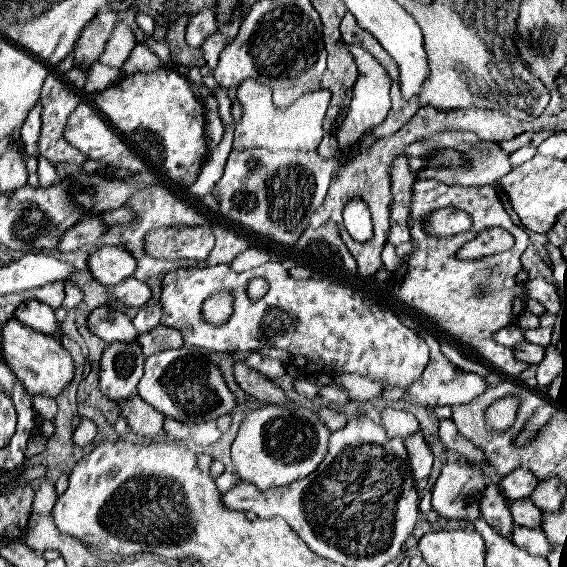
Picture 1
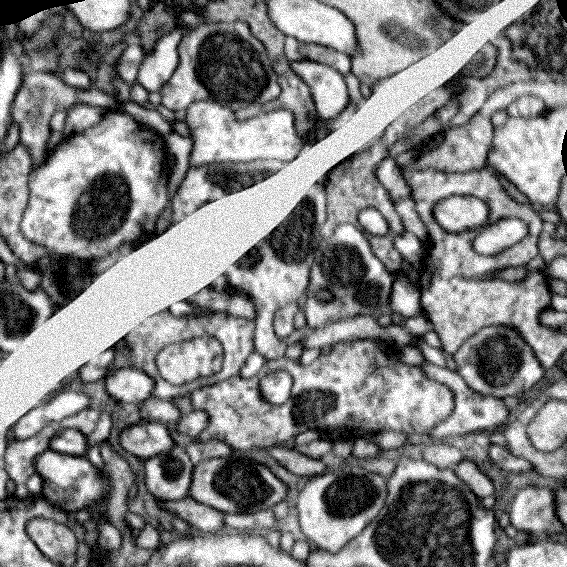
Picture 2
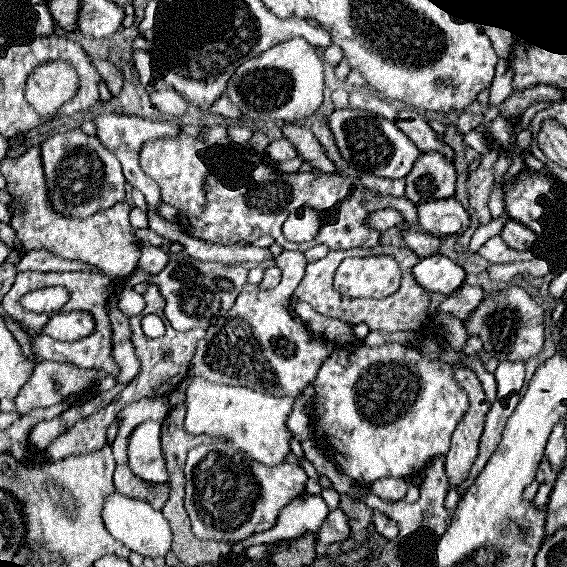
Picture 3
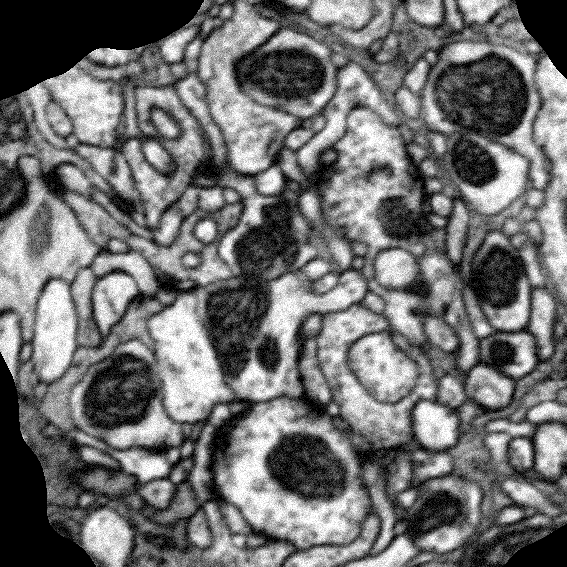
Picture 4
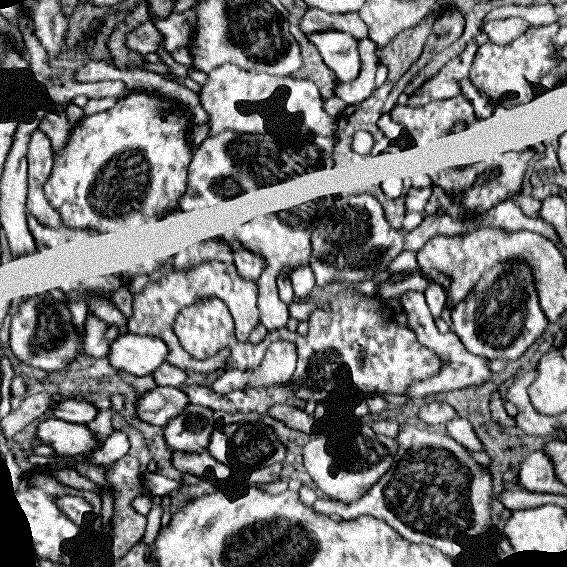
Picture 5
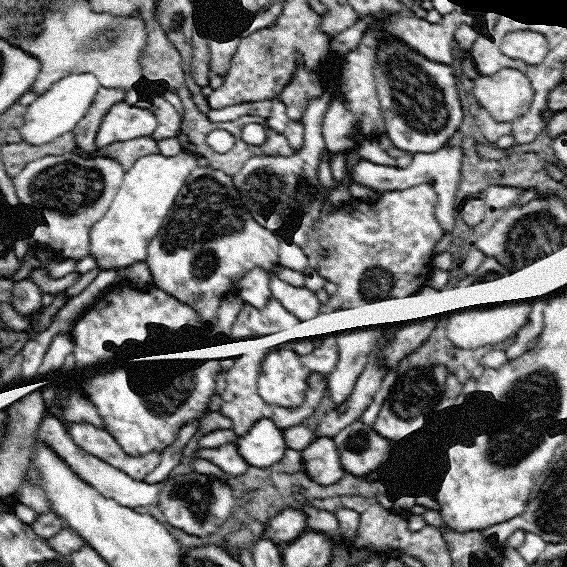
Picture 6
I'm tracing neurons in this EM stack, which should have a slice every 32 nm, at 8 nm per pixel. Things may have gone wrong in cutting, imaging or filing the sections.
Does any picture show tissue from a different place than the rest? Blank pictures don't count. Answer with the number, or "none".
none

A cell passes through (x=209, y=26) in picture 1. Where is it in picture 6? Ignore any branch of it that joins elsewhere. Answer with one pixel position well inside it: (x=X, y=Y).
(x=27, y=295)

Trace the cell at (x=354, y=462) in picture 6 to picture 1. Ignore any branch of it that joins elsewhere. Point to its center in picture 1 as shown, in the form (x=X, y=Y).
(x=122, y=366)

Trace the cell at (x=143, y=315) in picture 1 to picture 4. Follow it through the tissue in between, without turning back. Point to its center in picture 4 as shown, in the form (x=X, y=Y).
(x=441, y=335)

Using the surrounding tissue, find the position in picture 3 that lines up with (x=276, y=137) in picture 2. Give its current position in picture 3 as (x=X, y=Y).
(x=205, y=406)

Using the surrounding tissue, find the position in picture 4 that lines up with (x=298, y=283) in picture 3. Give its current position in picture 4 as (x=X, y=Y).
(x=333, y=310)

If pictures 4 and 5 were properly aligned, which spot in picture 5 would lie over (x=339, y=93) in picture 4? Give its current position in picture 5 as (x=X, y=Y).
(x=467, y=353)

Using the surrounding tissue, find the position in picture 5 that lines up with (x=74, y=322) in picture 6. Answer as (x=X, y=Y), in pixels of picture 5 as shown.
(x=140, y=91)

